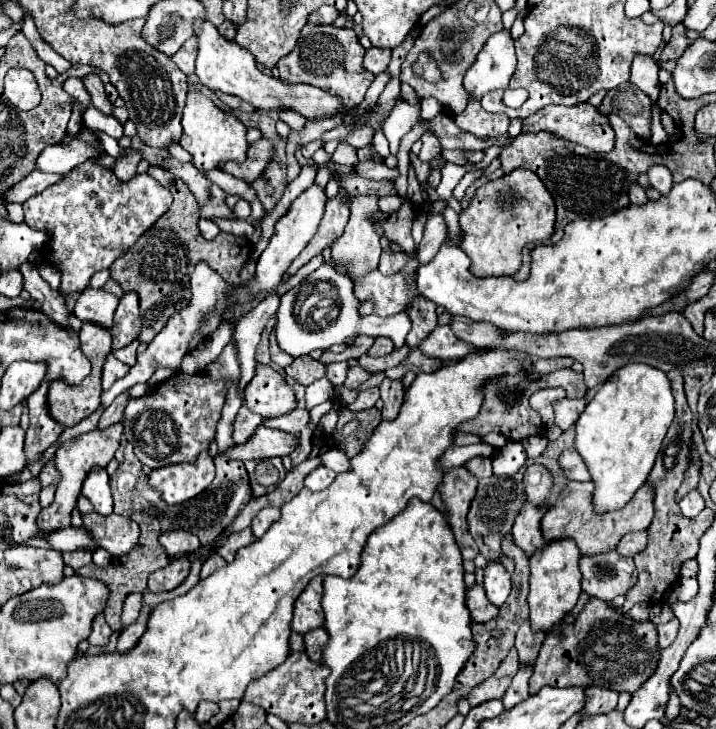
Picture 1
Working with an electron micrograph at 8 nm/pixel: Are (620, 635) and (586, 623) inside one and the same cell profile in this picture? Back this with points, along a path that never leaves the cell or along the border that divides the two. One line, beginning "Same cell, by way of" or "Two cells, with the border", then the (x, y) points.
Same cell, by way of (605, 627)

